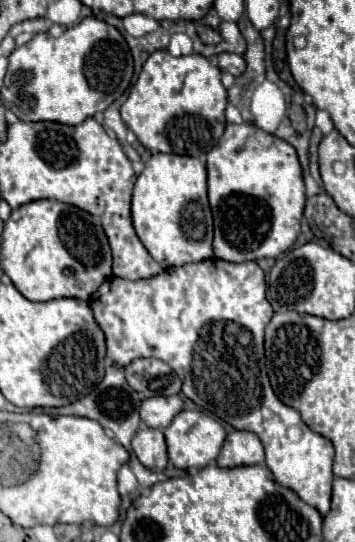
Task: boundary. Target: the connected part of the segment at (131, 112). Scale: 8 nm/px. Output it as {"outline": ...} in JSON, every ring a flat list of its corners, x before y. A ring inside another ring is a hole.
{"outline":[[156,51,144,63,120,113,146,149,200,159,216,147,224,133,226,103,220,69,210,65,206,57,198,53,172,57,168,51]]}

